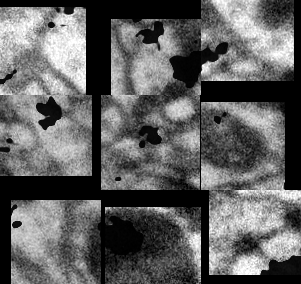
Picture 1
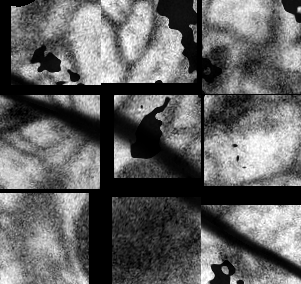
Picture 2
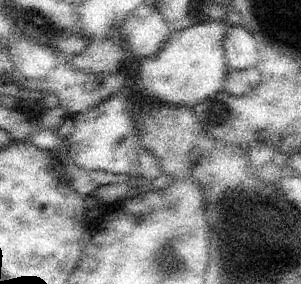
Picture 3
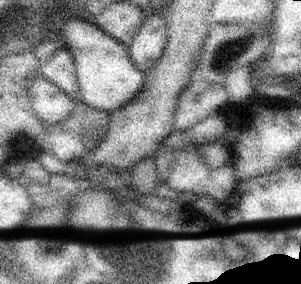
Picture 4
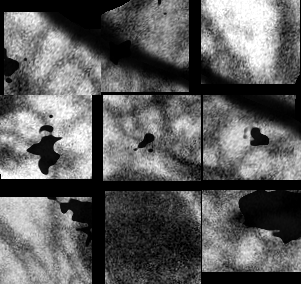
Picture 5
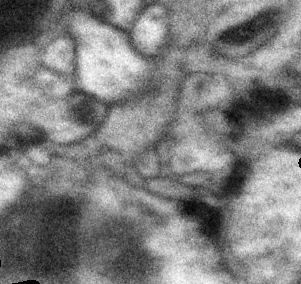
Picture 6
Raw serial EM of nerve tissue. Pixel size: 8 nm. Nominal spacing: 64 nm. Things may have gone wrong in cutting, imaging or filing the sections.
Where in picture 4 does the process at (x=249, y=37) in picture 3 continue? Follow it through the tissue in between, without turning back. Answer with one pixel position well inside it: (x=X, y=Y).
(x=60, y=71)

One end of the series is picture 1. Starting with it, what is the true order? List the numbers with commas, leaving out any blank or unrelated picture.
1, 5, 2, 4, 6, 3

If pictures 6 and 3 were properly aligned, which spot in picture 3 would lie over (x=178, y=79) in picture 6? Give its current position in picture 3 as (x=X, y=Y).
(x=122, y=79)

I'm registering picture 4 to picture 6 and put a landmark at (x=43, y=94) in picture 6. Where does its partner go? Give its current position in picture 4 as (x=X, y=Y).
(x=43, y=105)

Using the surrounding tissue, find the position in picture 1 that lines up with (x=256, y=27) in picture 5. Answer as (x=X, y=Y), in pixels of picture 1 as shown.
(x=260, y=9)

